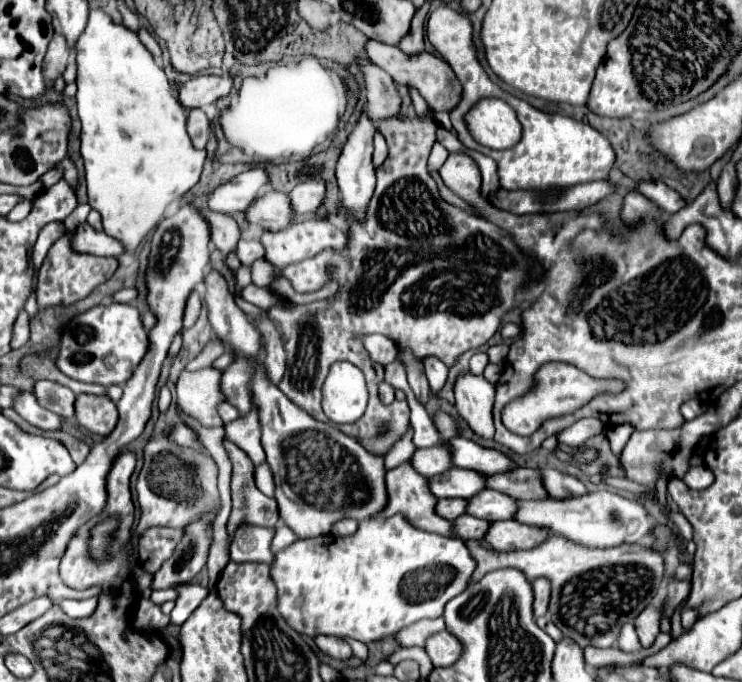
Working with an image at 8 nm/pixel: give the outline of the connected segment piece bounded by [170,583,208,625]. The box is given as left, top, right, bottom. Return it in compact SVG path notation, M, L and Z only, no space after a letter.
M188 583L176 587L176 591L178 591L178 599L174 611L170 613L170 625L182 625L192 615L192 611L200 605L200 601L208 595L208 589Z

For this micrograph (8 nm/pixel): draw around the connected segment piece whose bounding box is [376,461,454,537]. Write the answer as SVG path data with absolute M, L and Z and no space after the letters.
M410 461L402 463L400 467L392 469L386 473L386 493L388 493L388 503L386 503L386 511L382 511L382 515L376 517L390 517L390 515L402 515L404 519L408 519L414 527L422 529L422 531L430 531L430 533L438 533L444 537L454 537L452 533L452 523L448 519L442 519L440 515L436 515L434 505L438 499L434 499L434 495L430 495L430 491L426 489L426 477L418 475Z

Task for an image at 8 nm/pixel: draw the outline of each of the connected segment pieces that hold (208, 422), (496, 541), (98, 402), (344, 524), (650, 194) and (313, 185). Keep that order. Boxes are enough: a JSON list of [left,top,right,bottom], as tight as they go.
[[176,367,222,427],[484,519,548,551],[74,393,118,435],[334,519,358,535],[636,181,686,215],[288,179,326,215]]

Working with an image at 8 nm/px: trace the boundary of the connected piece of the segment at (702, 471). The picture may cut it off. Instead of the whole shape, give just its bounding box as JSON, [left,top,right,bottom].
[682,465,714,489]

